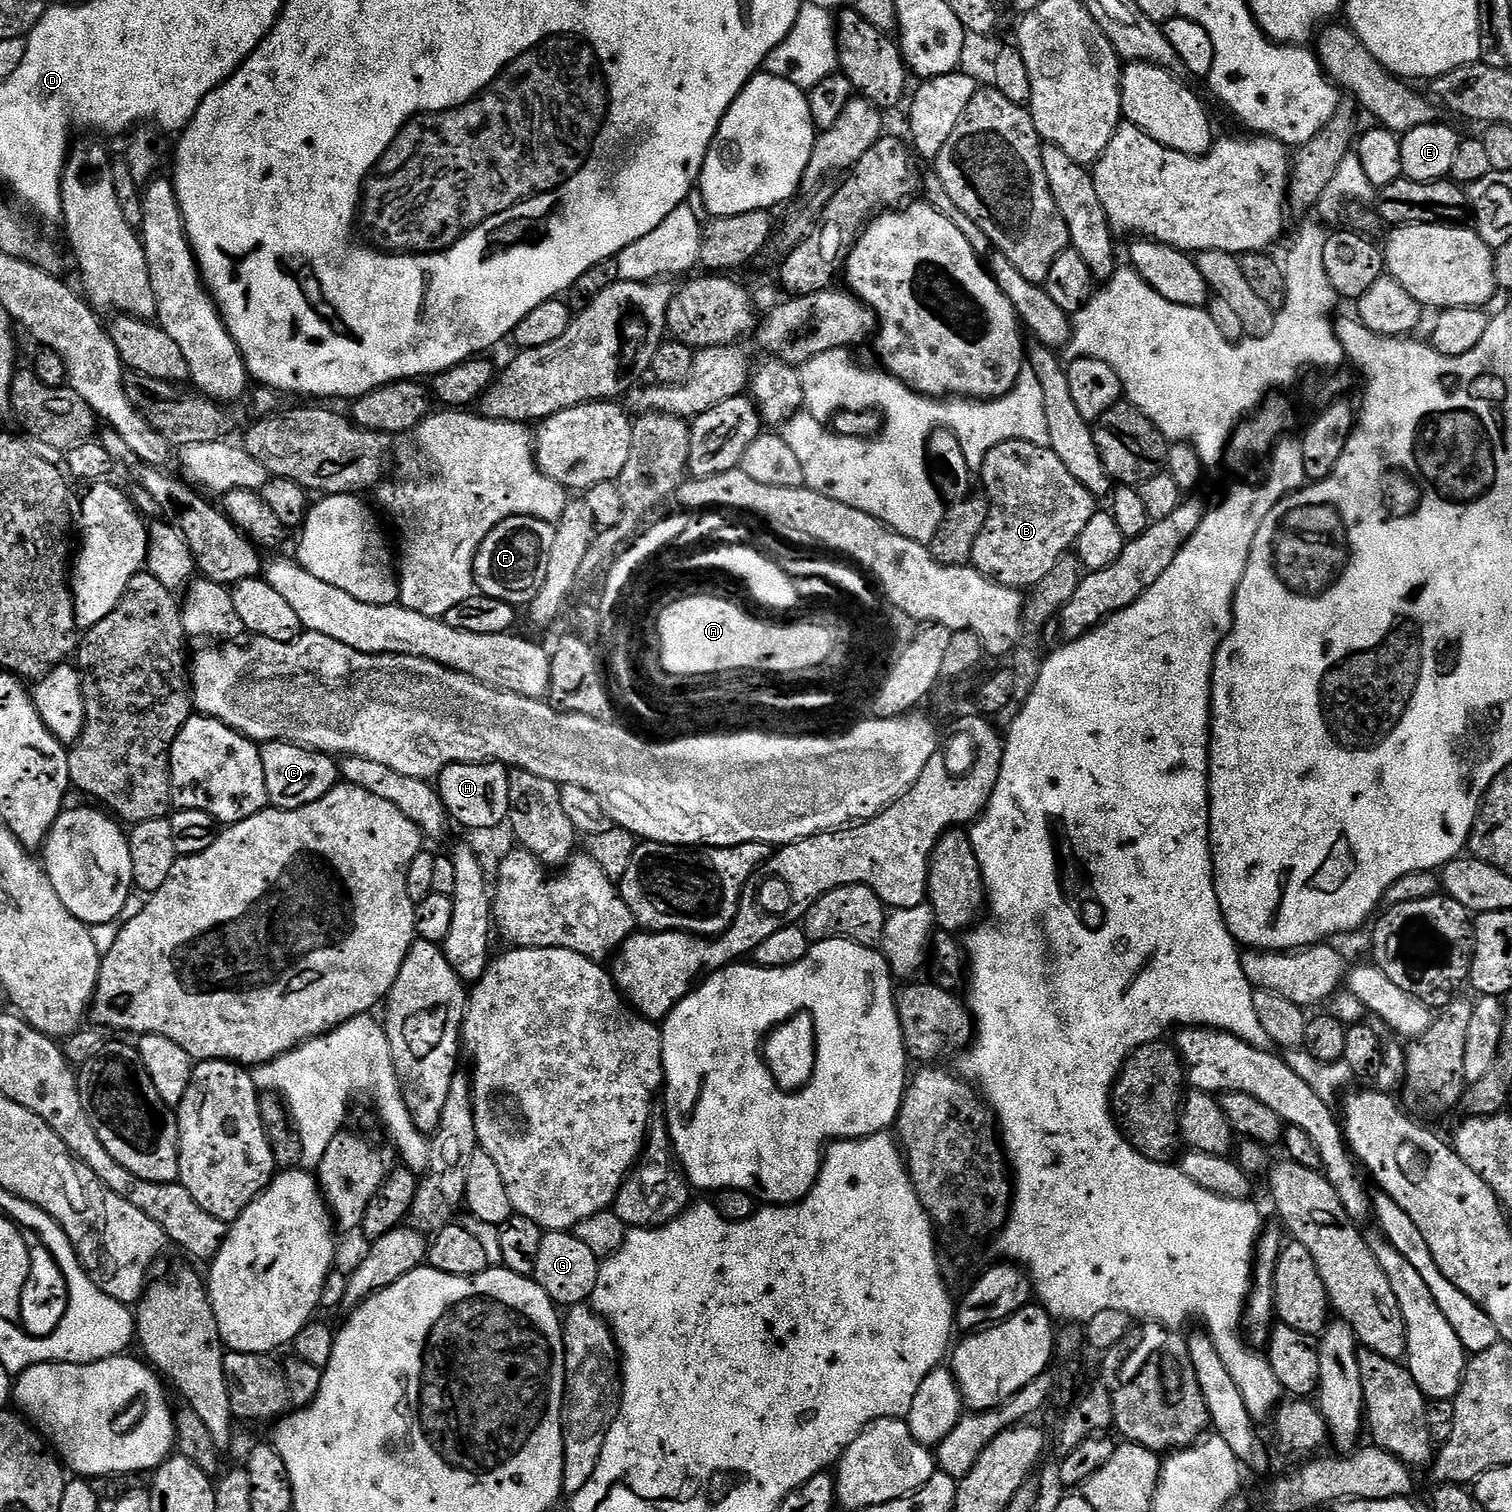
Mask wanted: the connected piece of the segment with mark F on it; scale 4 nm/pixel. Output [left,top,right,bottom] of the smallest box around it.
[476,516,556,604]

